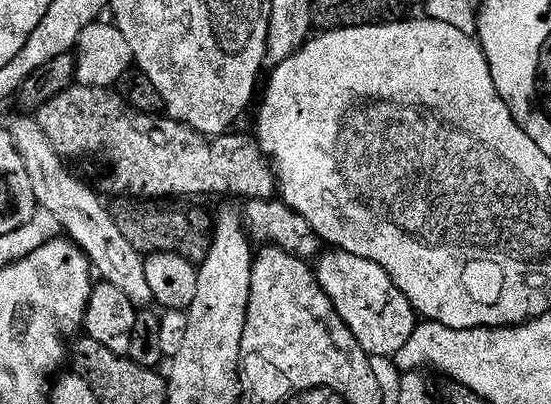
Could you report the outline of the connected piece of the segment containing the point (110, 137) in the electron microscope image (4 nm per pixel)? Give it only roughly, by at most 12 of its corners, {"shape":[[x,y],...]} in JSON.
{"shape":[[106,86],[37,111],[64,159],[111,161],[105,189],[276,197],[254,141],[199,134]]}

